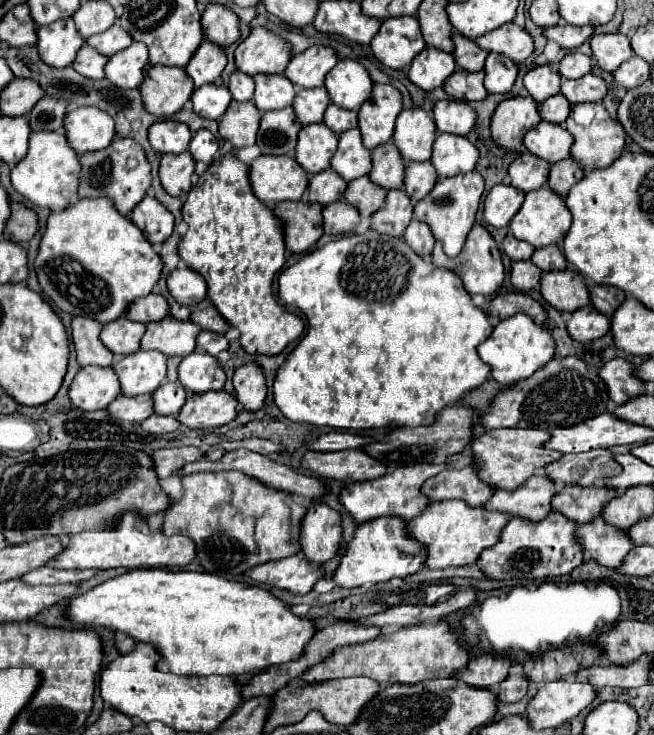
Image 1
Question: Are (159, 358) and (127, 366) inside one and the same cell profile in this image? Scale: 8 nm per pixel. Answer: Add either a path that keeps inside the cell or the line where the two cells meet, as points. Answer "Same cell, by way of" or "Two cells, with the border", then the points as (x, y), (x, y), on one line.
Same cell, by way of (144, 362)

